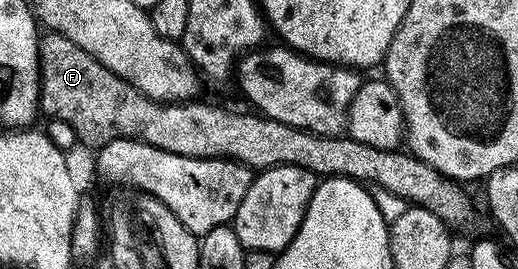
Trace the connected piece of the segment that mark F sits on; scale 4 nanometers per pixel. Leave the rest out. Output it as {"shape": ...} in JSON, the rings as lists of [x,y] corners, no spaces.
{"shape":[[[48,33],[39,40],[40,59],[40,102],[39,110],[48,119],[66,121],[70,129],[74,129],[77,140],[81,144],[99,149],[115,139],[133,139],[146,145],[154,145],[158,149],[166,149],[166,153],[178,153],[195,159],[235,159],[253,169],[269,167],[301,167],[313,171],[318,177],[339,177],[354,179],[365,185],[375,185],[402,197],[410,205],[430,209],[450,229],[464,227],[472,219],[472,203],[463,191],[459,182],[447,179],[438,174],[433,167],[426,165],[415,155],[404,149],[387,151],[374,149],[374,145],[362,145],[362,141],[354,141],[339,135],[313,135],[311,131],[303,131],[273,119],[265,119],[259,114],[239,115],[236,111],[227,111],[224,107],[215,107],[212,103],[201,101],[181,101],[178,103],[160,103],[142,94],[134,85],[130,85],[122,77],[118,77],[106,65],[102,65],[86,49],[74,45],[66,37]]]}

